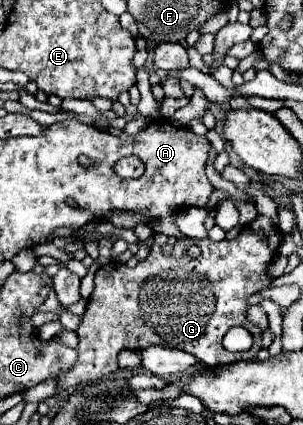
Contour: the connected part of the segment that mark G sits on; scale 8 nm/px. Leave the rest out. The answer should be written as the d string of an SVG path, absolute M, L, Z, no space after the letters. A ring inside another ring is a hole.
M259 214L253 222L249 222L245 228L241 228L237 238L233 238L233 240L215 242L211 238L203 238L203 240L179 238L173 254L163 256L161 246L165 244L165 234L155 234L149 256L140 261L135 268L129 268L121 262L109 262L109 264L101 266L95 274L95 290L93 290L93 294L87 302L87 310L81 316L81 324L77 328L79 360L67 374L59 376L57 382L61 384L61 388L71 388L71 386L77 386L81 382L101 378L101 376L117 370L117 358L115 356L121 350L139 350L139 348L147 348L147 346L155 346L155 344L179 348L183 352L199 358L205 366L231 364L231 362L237 362L237 360L255 358L257 352L261 350L263 332L261 332L259 326L255 326L247 318L247 308L249 308L247 298L273 284L273 278L269 276L267 268L275 260L279 246L281 246L281 240L283 240L283 236L281 236L279 228L275 226L275 222L271 218ZM191 244L201 246L201 257L189 258L189 256L185 256L183 248L191 246ZM233 326L243 326L255 336L251 350L247 350L247 352L227 352L223 348L221 340L223 340L225 332Z

